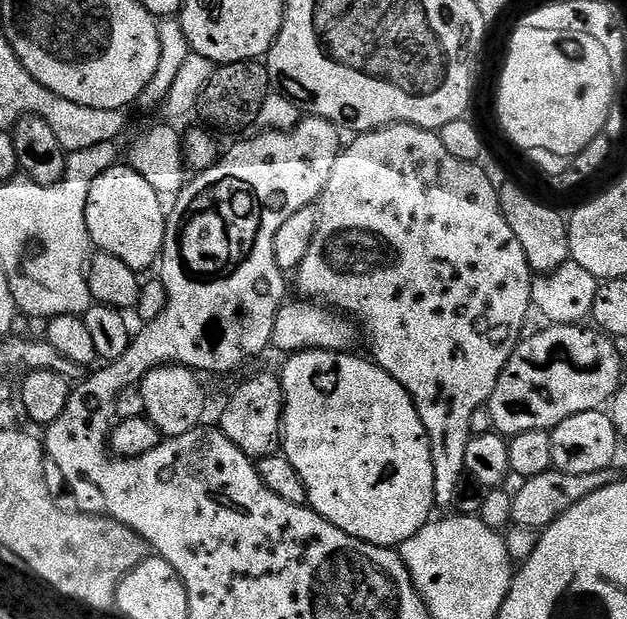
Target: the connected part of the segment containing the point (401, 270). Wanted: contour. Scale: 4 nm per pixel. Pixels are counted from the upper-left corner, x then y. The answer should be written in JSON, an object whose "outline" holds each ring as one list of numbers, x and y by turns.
{"outline":[[386,125,384,129,374,129,354,138,351,146,340,152,337,163,333,163,333,171,329,171,329,183,325,183,325,191,317,202,319,222,313,235,313,243,309,243,309,252,299,265,299,289,304,298,314,299,332,311,338,311,357,322,358,328,367,332,367,345,371,348,370,360,380,365,386,373,393,375,401,387,413,399,417,411,421,415,421,423,427,432,431,444,433,459,433,495,436,506,454,506,457,495,457,482,465,476,465,447,472,439,471,424,473,411,484,408,493,395,493,387,497,387,497,379,501,379,501,371,505,371,505,363,513,355,515,346,524,336,523,324,527,316,532,316,531,282,533,272,529,259,517,236,506,222,499,202,499,189,491,182,492,174,482,165,465,163,449,155,445,143,441,143,438,132,413,127,412,125]]}

